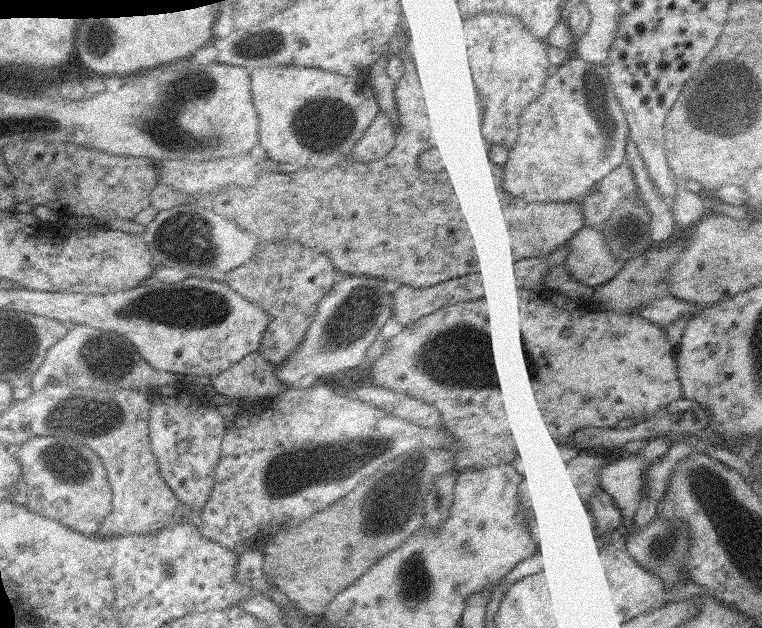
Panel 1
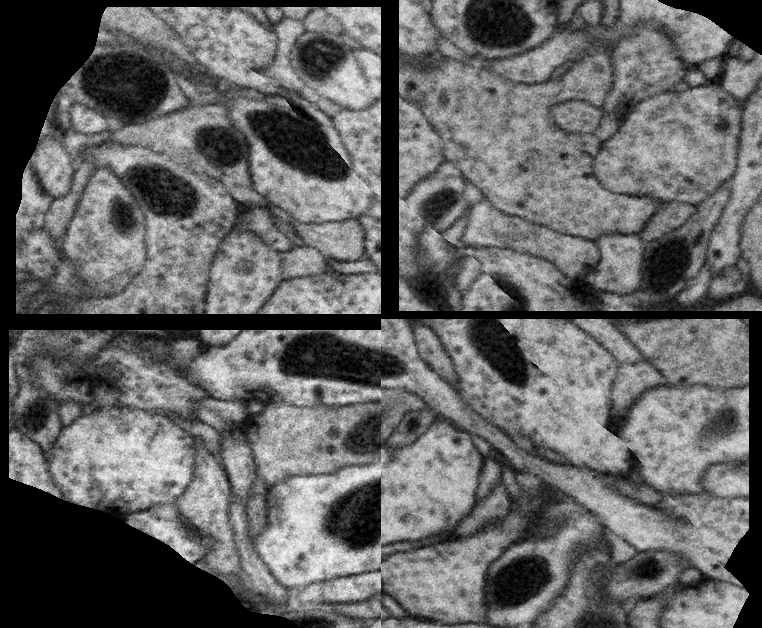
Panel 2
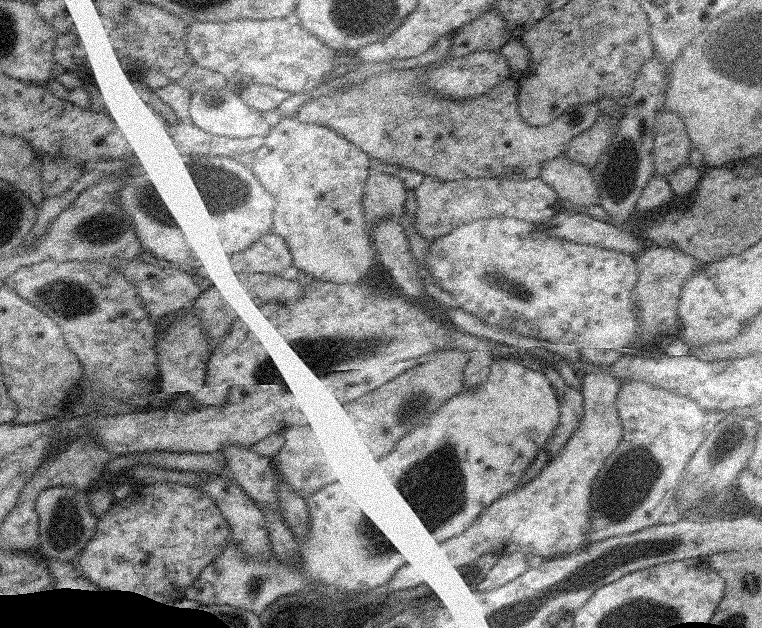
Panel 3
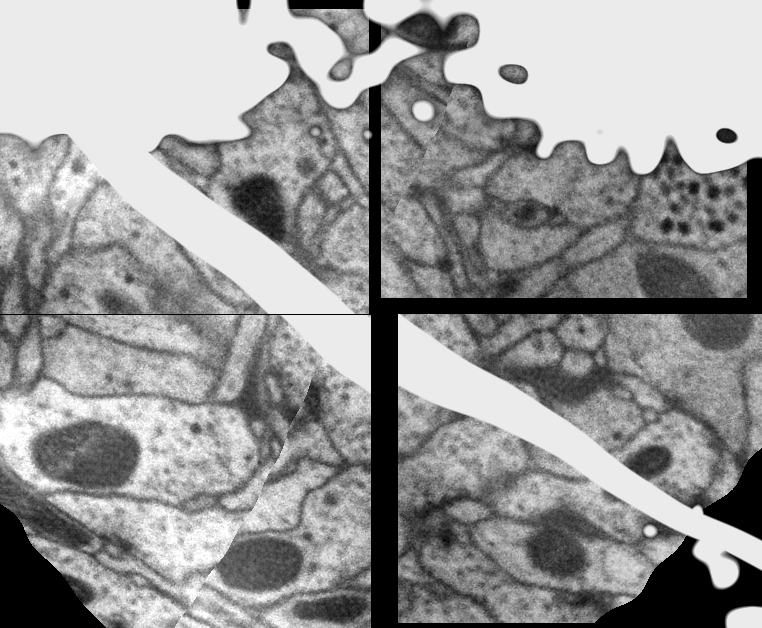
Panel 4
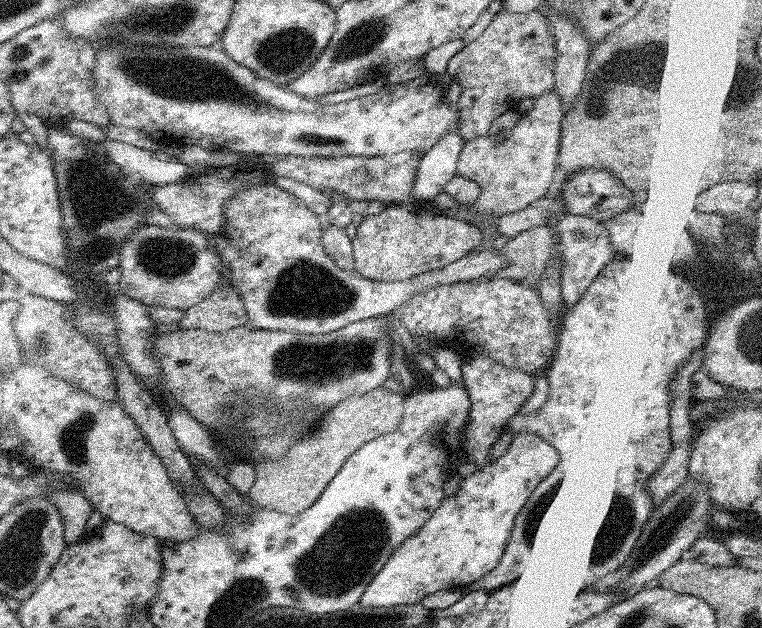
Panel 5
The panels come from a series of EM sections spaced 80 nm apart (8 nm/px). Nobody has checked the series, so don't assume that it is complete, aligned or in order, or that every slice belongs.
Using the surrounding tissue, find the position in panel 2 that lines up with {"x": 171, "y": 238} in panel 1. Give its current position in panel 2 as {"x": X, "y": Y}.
{"x": 311, "y": 57}

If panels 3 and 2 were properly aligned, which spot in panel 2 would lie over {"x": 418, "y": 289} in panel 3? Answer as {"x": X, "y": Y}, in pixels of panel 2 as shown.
{"x": 429, "y": 327}

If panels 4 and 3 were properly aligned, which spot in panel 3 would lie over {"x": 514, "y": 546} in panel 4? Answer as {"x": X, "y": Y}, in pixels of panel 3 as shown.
{"x": 760, "y": 333}

